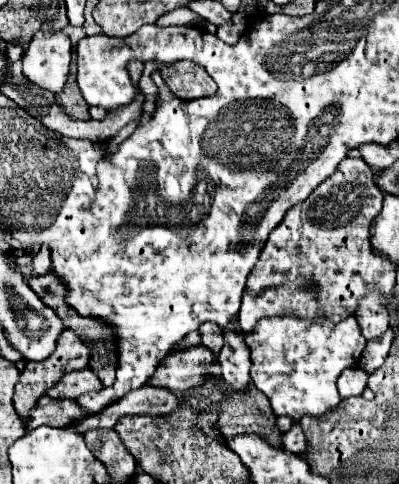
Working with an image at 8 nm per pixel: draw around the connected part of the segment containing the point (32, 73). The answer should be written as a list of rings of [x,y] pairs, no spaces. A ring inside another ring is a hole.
[[[37,32],[25,48],[23,74],[33,84],[59,94],[67,82],[71,42],[65,32]]]

